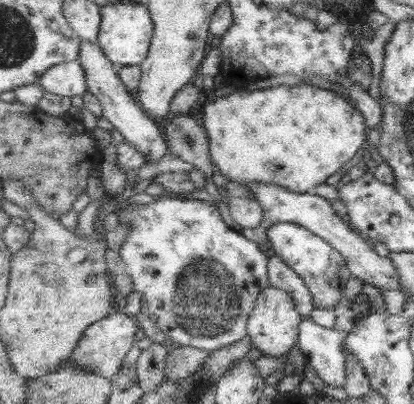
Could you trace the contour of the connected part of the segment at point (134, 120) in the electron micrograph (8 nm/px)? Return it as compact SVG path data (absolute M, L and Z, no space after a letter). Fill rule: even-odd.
M81 40L78 60L83 65L87 77L87 90L95 94L103 106L103 117L115 126L126 142L146 153L151 158L150 161L160 161L169 150L167 142L163 142L160 128L146 116L146 112L142 112L144 107L120 78L117 65L107 58L98 43L93 44L88 40Z

